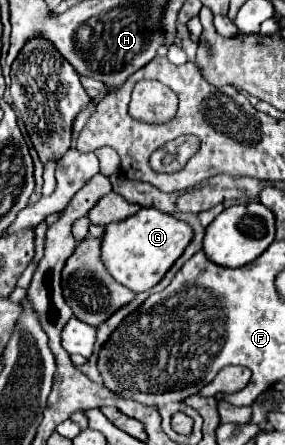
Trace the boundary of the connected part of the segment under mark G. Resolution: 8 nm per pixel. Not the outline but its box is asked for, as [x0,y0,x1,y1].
[101,209,191,293]

